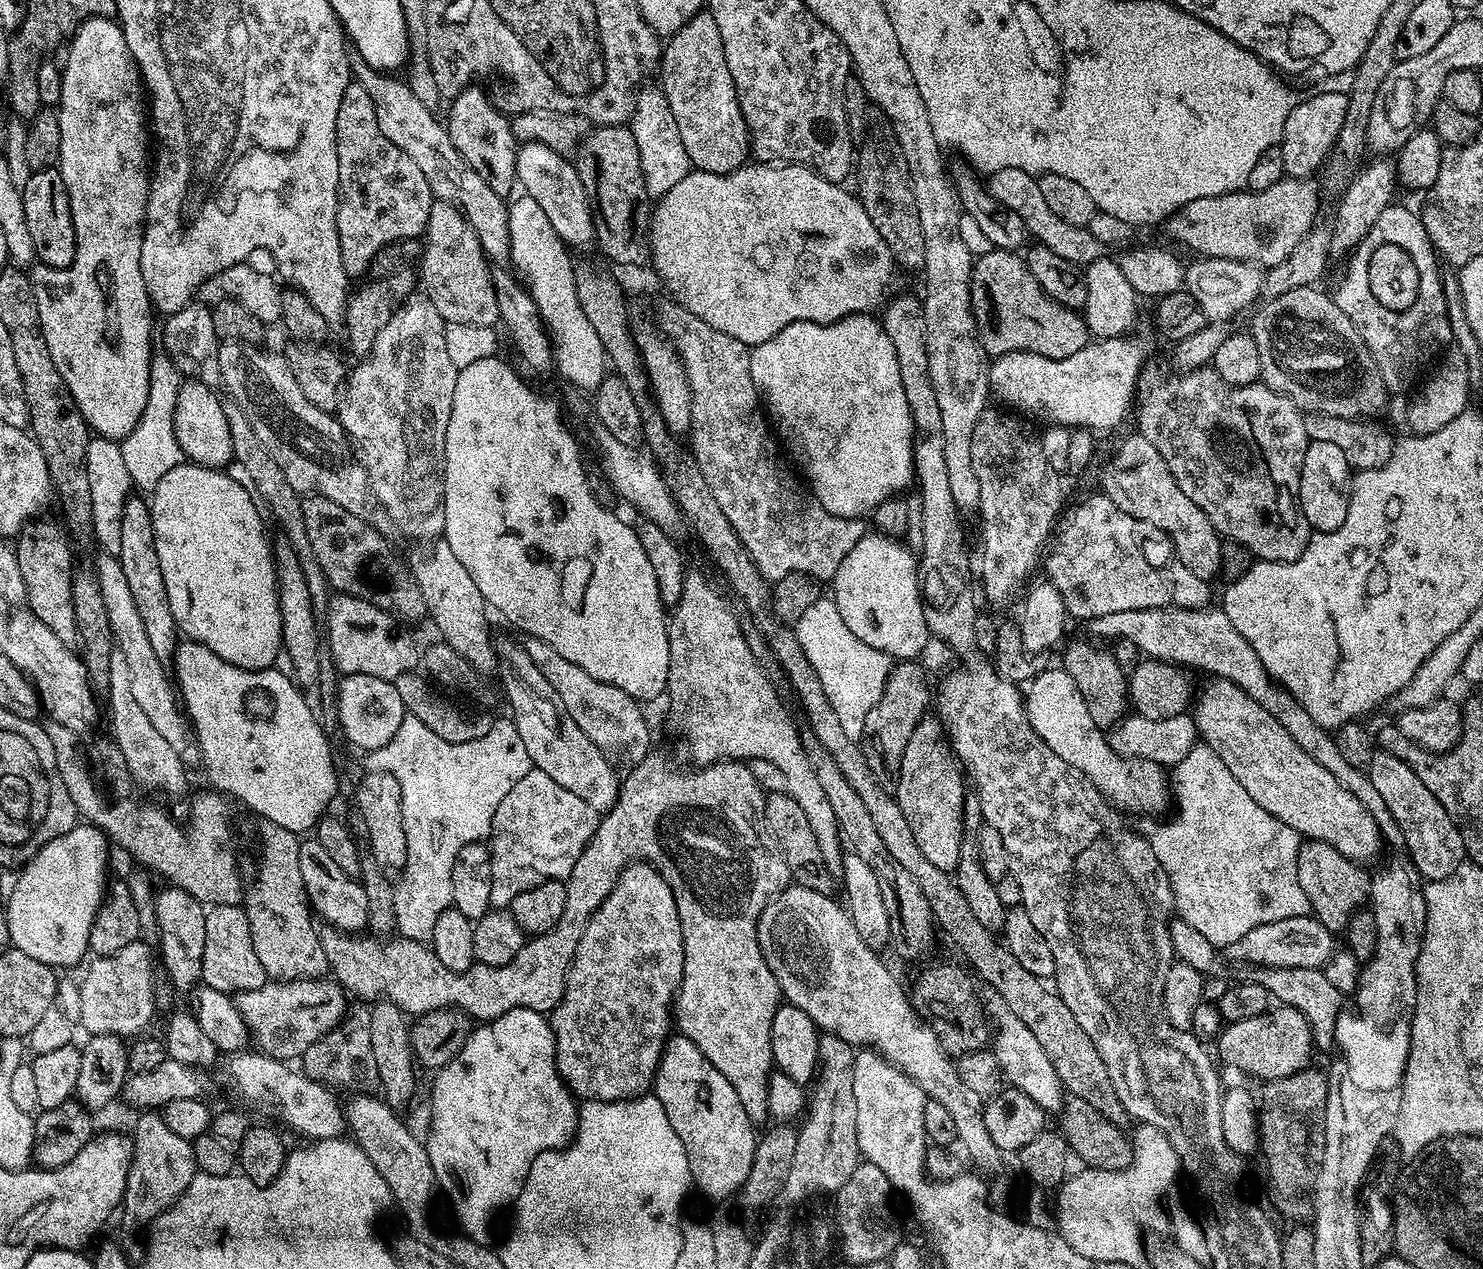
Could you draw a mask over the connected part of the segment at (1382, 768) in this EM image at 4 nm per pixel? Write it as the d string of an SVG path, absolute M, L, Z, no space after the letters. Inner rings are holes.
M1377 750L1370 758L1366 773L1386 802L1394 821L1398 822L1403 847L1408 847L1406 855L1420 871L1421 877L1425 881L1445 880L1462 863L1466 853L1458 834L1458 826L1454 826L1442 802L1438 802L1438 798L1430 794L1426 782L1422 782L1422 778L1418 778L1418 774L1414 774L1414 770L1410 770L1410 766L1402 762L1402 758L1394 758L1394 754L1389 752Z

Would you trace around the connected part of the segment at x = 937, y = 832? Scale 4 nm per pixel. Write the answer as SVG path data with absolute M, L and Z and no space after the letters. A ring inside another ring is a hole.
M925 714L902 754L894 795L922 854L926 854L926 859L934 862L938 870L949 874L955 873L961 853L965 793L966 776L952 751L944 723L935 714Z

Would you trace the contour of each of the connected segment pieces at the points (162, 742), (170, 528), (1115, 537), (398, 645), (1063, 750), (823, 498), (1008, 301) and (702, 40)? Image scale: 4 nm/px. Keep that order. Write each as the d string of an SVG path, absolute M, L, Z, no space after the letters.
M118 650L113 651L110 658L110 686L106 699L108 699L108 720L112 723L111 739L114 741L115 751L126 765L127 775L129 777L132 775L142 787L149 788L152 792L169 792L172 796L182 795L188 788L189 769L182 762L182 758L178 758L178 754L167 744L166 738L162 738L162 734L154 730L154 725L146 719L146 713L138 706L130 687L130 670Z
M181 462L168 474L163 474L156 488L151 490L150 507L154 522L154 542L158 546L158 563L162 565L162 578L166 582L166 595L170 597L170 610L174 614L177 629L187 639L193 640L195 644L201 644L214 650L214 654L218 654L218 658L222 658L228 664L244 668L247 672L261 672L263 668L273 667L277 663L276 655L280 656L282 652L282 622L279 618L276 561L273 559L273 545L270 540L268 542L268 536L264 533L266 520L260 517L254 508L250 494L234 478L228 476L227 471L219 468L204 468L200 464L191 462Z
M1088 496L1068 510L1062 516L1064 529L1057 531L1051 541L1047 579L1062 594L1069 617L1087 622L1102 614L1118 614L1118 610L1203 608L1209 603L1209 581L1190 574L1186 566L1179 562L1164 568L1146 564L1132 533L1130 517L1108 496Z
M343 594L329 595L326 619L326 652L335 664L337 673L344 676L370 675L394 681L421 663L421 653L418 648L416 652L411 634L396 629L397 617L362 598Z
M1054 666L1044 669L1029 683L1025 708L1028 721L1038 736L1067 765L1087 777L1113 807L1140 814L1158 814L1165 810L1163 800L1168 794L1165 789L1158 789L1158 782L1165 783L1168 778L1163 765L1153 760L1129 760L1117 754L1103 729L1091 717L1077 684L1063 668Z
M875 315L847 316L833 324L815 324L803 320L786 326L786 330L778 330L778 334L770 338L770 342L762 342L751 349L750 378L754 378L757 393L762 397L763 407L774 425L775 435L783 443L784 440L788 443L788 448L792 451L793 458L796 459L795 467L799 469L802 476L802 471L804 471L803 479L807 487L815 496L816 501L826 510L830 510L830 514L851 520L864 518L867 517L867 512L875 510L876 504L884 504L891 496L898 495L903 488L908 490L913 487L916 471L914 418L910 418L910 406L906 406L906 394L902 390L902 374L898 371L898 354L894 354L894 345L890 343L890 338L886 338L884 325Z
M1005 248L975 257L972 265L972 312L976 316L976 330L980 344L989 357L1010 354L1011 351L1032 351L1050 359L1062 359L1075 354L1090 341L1087 322L1075 308L1067 308L1054 302L1038 286L1038 278L1030 274L1025 257L1019 251L1008 252Z
M699 12L694 18L690 18L690 22L686 22L686 26L682 26L682 30L667 37L660 57L659 76L659 87L666 102L670 102L674 122L678 122L678 134L682 137L682 146L686 146L689 165L710 174L726 174L743 168L750 156L748 127L746 118L742 116L738 94L734 90L734 78L730 78L730 66L726 66L722 34L718 34L718 22L714 22L711 12Z

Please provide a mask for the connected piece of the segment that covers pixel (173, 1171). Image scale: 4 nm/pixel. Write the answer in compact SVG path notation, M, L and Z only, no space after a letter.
M148 1110L136 1120L136 1136L132 1141L132 1165L128 1171L126 1190L122 1201L124 1224L130 1231L147 1229L173 1202L188 1189L197 1174L193 1141L179 1137L170 1130L163 1115L156 1110Z

